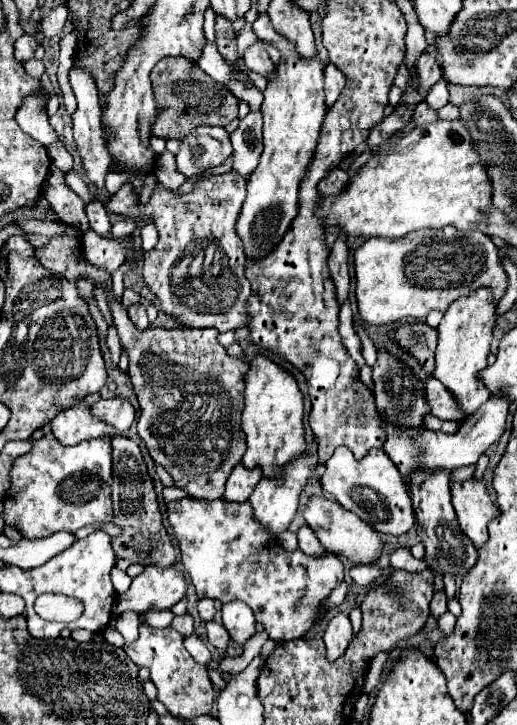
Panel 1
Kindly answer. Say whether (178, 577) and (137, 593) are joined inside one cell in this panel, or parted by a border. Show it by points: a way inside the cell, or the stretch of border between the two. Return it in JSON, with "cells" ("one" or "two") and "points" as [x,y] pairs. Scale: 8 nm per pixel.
{"cells":"one","points":[[152,595]]}

